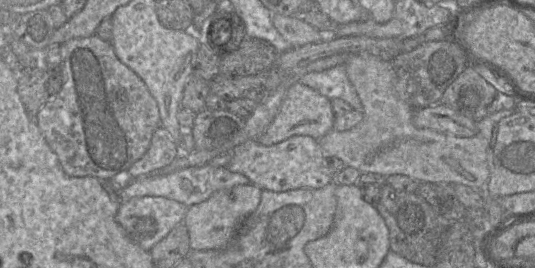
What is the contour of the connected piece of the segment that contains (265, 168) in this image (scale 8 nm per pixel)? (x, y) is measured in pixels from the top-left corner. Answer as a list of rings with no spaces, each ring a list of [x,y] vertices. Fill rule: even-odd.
[[[295,135],[268,146],[261,145],[256,139],[247,140],[232,150],[232,159],[226,168],[231,172],[243,174],[261,190],[274,192],[319,189],[333,181],[333,173],[319,141],[304,135]]]

